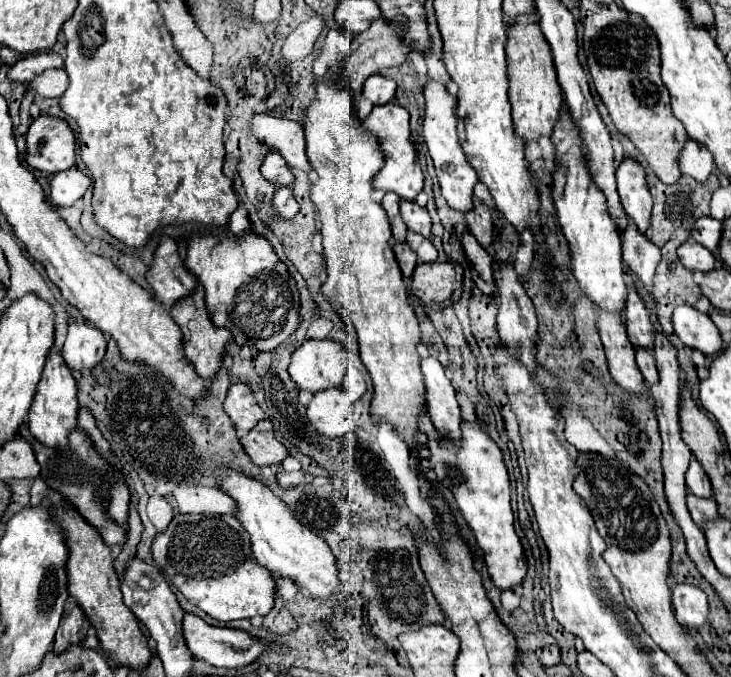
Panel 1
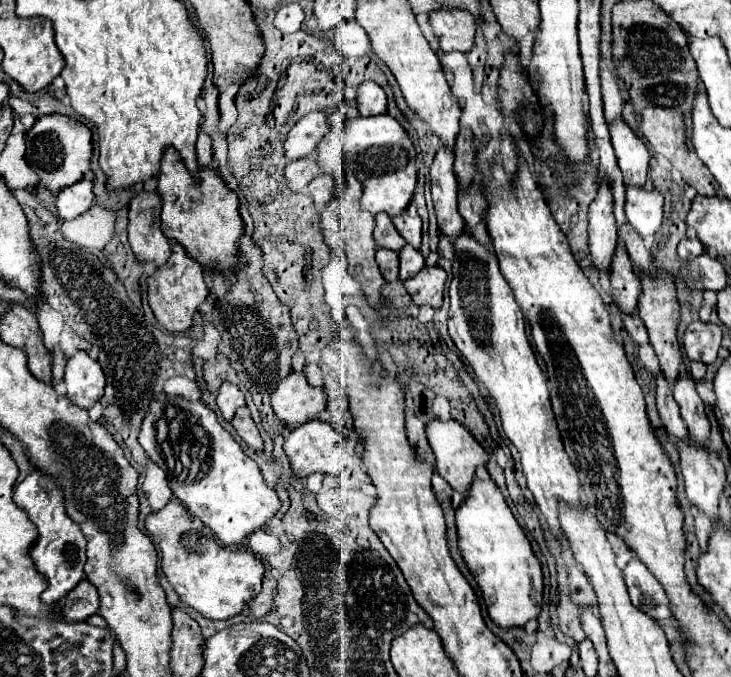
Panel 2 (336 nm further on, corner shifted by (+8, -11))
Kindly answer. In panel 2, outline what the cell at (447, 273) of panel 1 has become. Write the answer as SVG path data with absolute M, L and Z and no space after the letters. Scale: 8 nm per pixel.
M431 266L431 268L423 268L417 276L409 278L405 282L405 288L417 306L427 304L437 310L443 304L445 280L447 280L445 270L441 266Z

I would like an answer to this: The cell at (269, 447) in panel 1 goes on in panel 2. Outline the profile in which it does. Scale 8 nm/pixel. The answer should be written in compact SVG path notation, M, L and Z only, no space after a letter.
M245 406L239 408L237 414L235 414L235 418L231 420L231 424L233 424L233 428L237 430L237 434L241 436L241 440L243 440L249 448L253 448L253 450L257 450L257 452L263 450L263 440L261 440L259 430L257 430L251 414L249 414L249 408L245 408Z

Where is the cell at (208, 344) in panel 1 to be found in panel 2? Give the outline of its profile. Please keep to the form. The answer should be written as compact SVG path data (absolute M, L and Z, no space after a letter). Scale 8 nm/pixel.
M173 244L171 258L155 270L149 282L149 306L157 318L157 322L169 332L185 332L193 326L193 318L199 312L199 306L207 300L209 288L203 280L203 268L191 260L183 246Z

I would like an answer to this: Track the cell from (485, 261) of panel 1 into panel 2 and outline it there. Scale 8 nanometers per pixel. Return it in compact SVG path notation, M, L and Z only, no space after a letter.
M441 148L435 156L429 174L439 230L443 236L455 242L455 236L459 236L459 232L465 230L465 224L457 212L457 178L453 172L453 152Z

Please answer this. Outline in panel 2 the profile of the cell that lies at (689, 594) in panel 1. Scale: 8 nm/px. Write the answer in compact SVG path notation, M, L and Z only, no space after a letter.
M631 560L627 564L625 584L629 588L629 596L635 608L645 612L653 620L663 620L673 616L663 586L659 584L659 580L655 580L655 576L649 572L649 568L643 562Z

